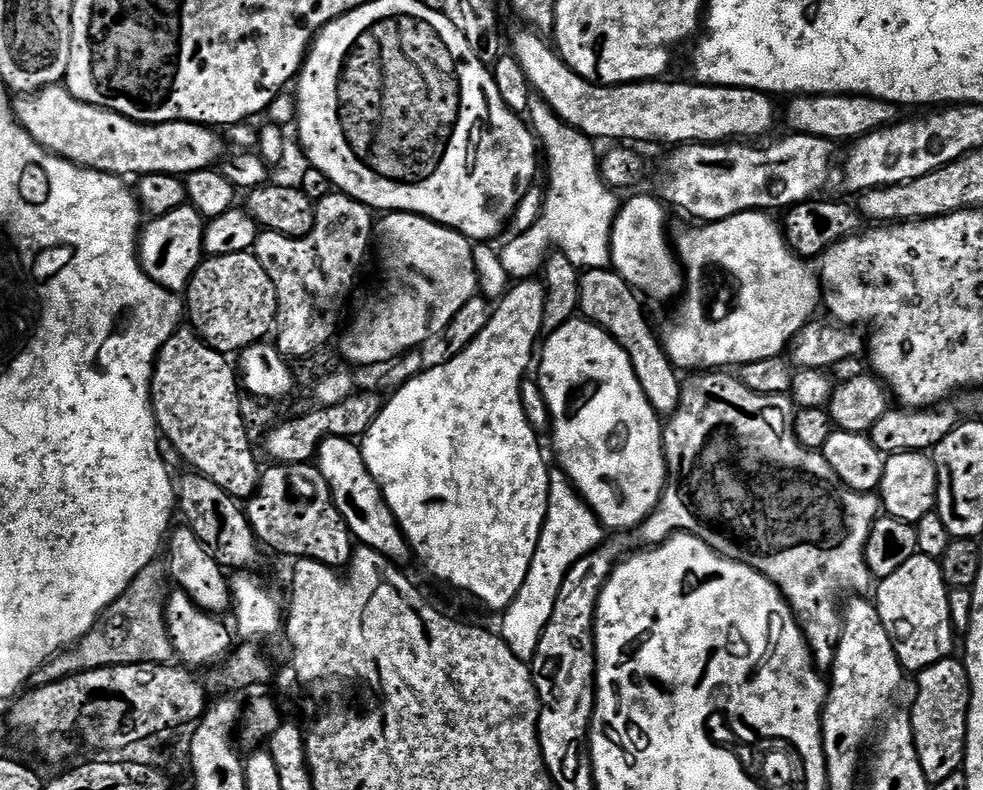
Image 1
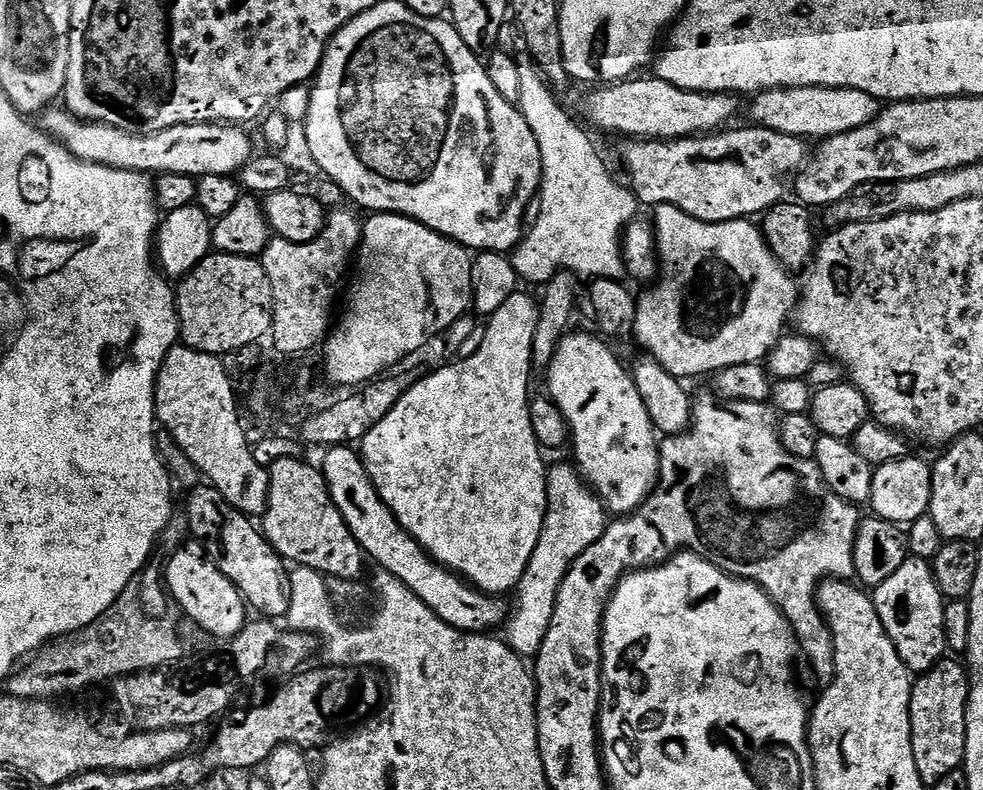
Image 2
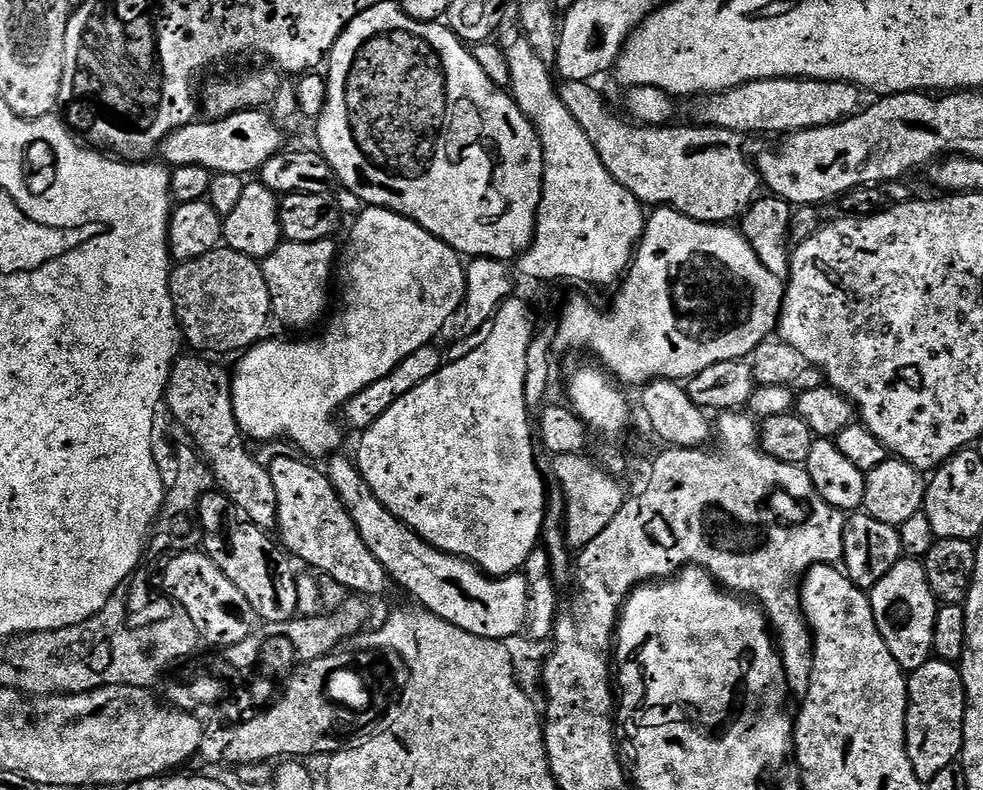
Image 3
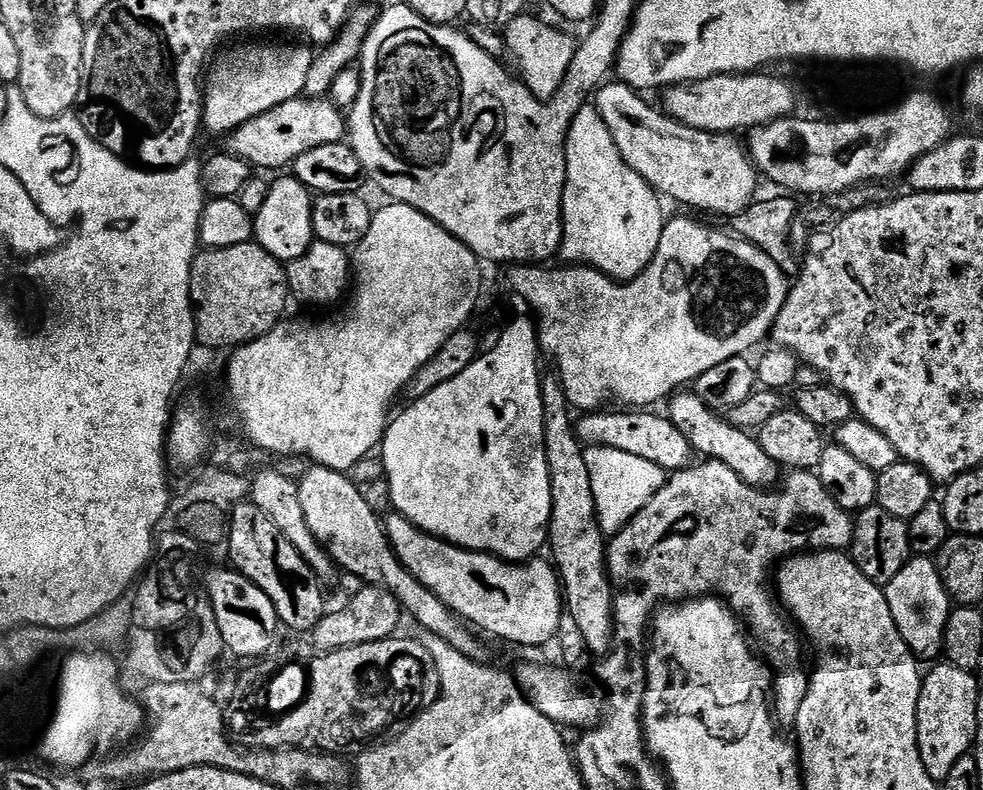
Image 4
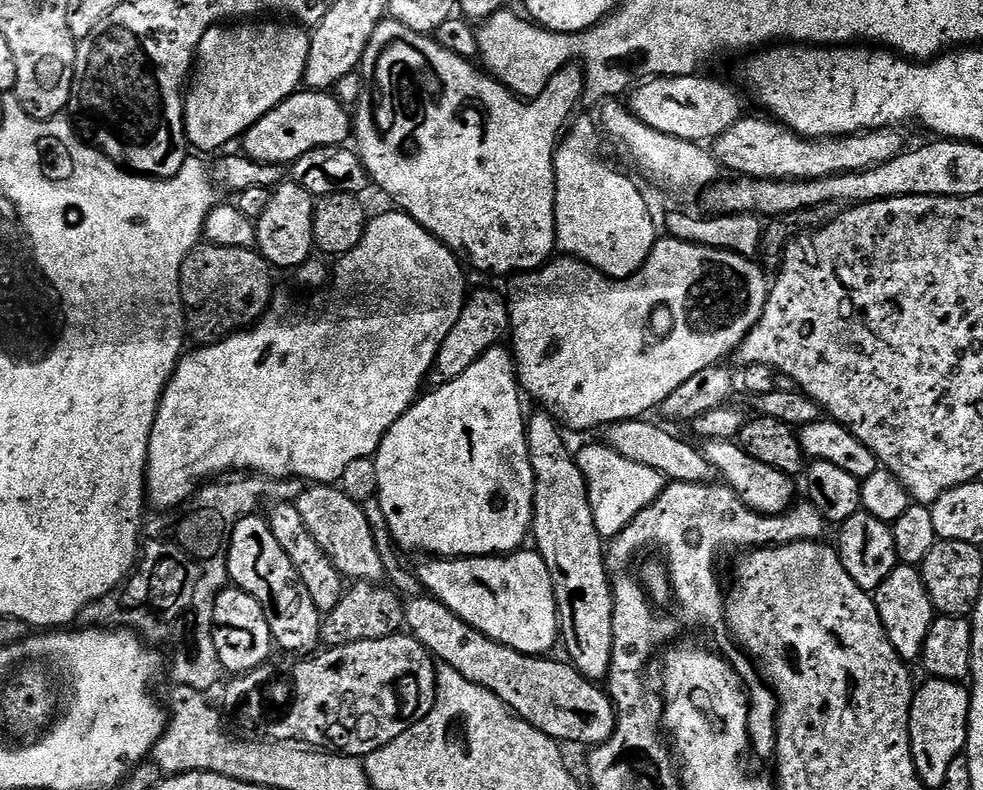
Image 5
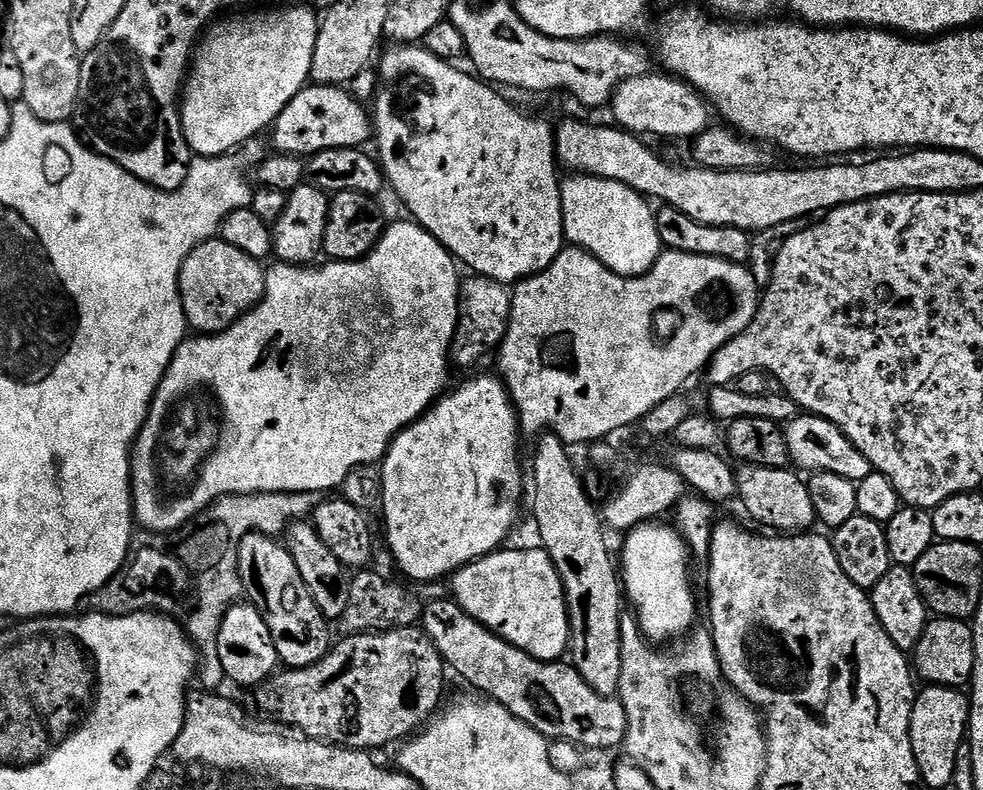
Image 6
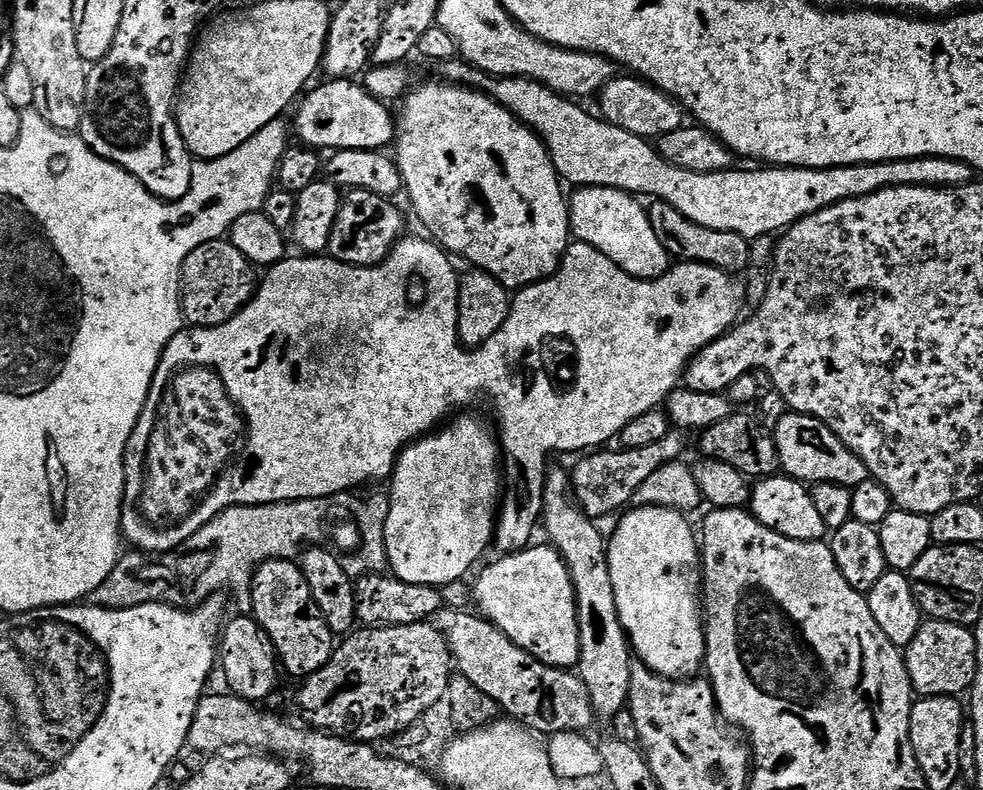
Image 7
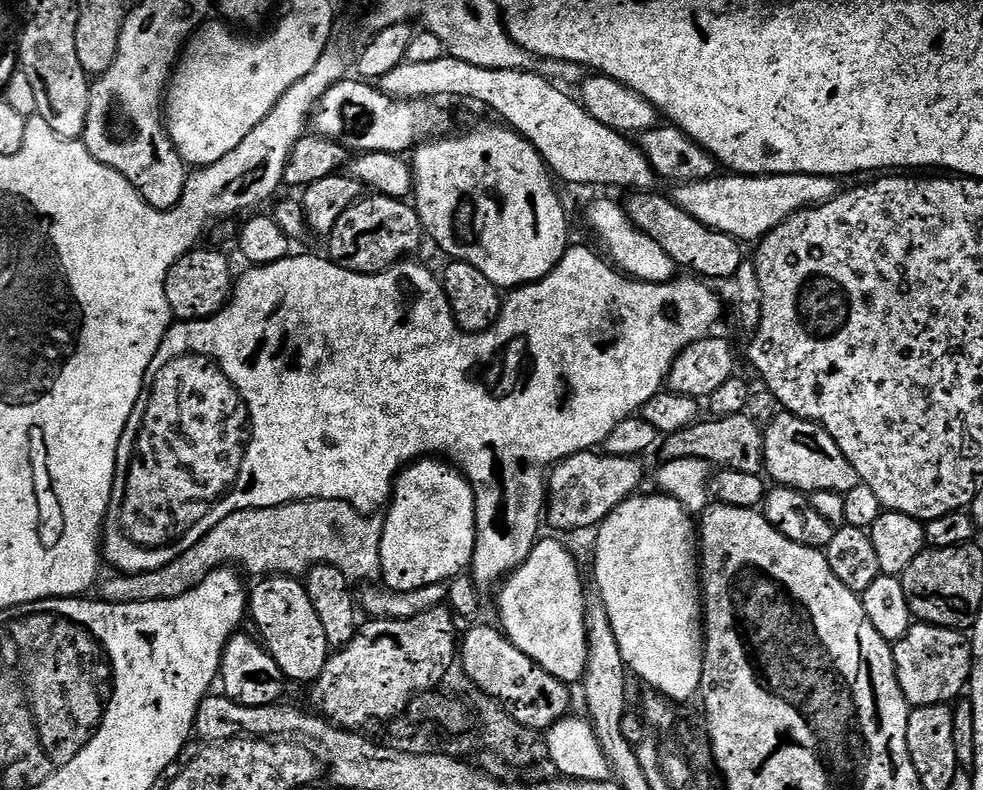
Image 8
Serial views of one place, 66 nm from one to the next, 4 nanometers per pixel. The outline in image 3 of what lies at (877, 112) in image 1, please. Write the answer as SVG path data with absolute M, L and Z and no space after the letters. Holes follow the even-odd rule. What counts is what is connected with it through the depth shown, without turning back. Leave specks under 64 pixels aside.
M755 80L727 92L718 92L711 97L712 105L704 116L709 125L747 134L747 132L780 132L791 134L807 128L821 128L838 124L861 111L861 89L846 80Z

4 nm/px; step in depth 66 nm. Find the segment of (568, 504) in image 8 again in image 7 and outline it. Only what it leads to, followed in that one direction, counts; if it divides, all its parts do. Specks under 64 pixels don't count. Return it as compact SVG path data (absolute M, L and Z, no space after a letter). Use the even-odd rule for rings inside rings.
M670 428L665 438L654 442L653 445L636 448L620 448L618 452L604 452L608 450L596 450L584 457L570 472L573 495L577 504L583 509L588 517L595 520L625 509L635 499L636 492L642 483L650 478L654 471L663 465L679 461L689 442L691 436L683 428Z

